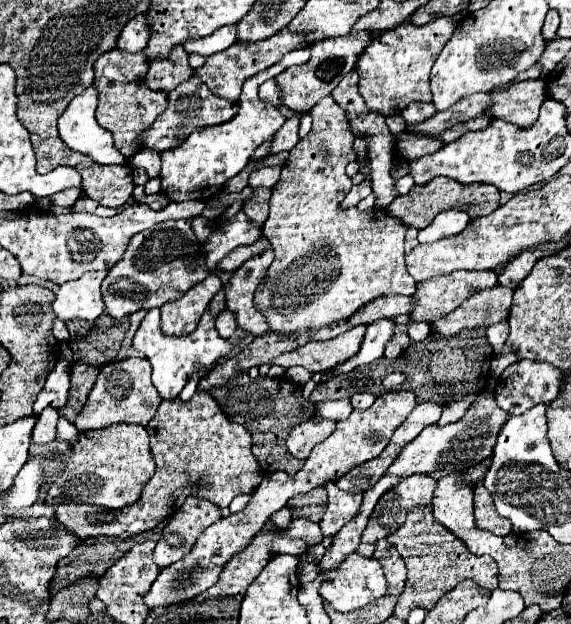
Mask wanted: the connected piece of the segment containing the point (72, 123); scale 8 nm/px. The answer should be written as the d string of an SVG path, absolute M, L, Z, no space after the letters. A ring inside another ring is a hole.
M88 88L84 90L80 96L76 96L68 108L64 110L64 114L58 118L58 132L60 138L66 142L66 146L70 146L76 152L84 152L86 156L94 158L100 164L124 164L126 158L114 148L114 140L112 134L108 130L102 130L102 126L98 126L96 118L94 118L94 110L96 110L96 90Z

